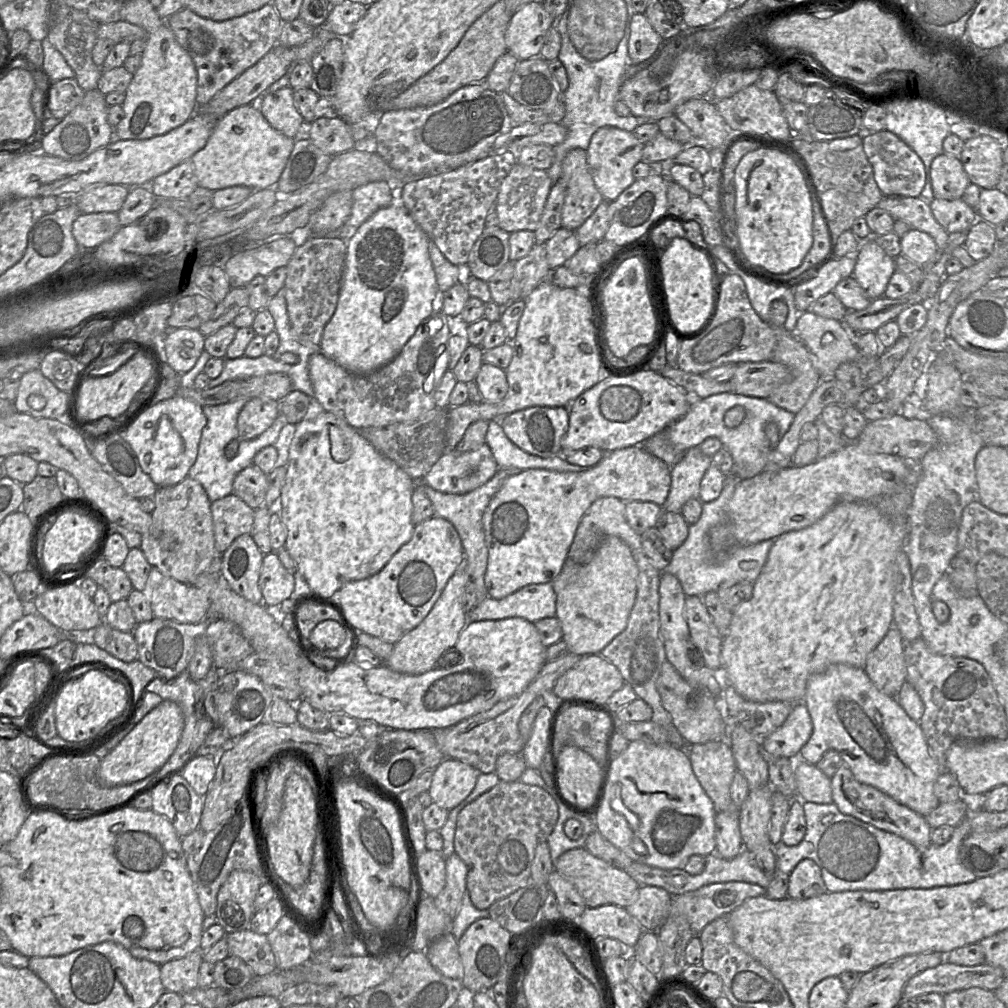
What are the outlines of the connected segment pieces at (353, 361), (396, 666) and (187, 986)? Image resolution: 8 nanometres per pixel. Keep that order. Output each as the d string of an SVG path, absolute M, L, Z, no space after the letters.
M392 204L388 207L381 208L361 224L356 232L347 240L346 259L337 306L333 316L324 327L321 342L319 344L319 351L326 357L338 363L346 371L356 375L370 374L393 360L402 350L407 341L413 336L419 324L433 313L432 302L436 296L438 285L429 254L429 244L429 237L401 204Z
M464 561L448 580L429 614L394 644L390 657L383 664L394 672L406 675L420 675L432 670L440 656L456 644L461 631L467 625L468 613L463 608L462 595L469 581L470 576Z
M196 950L161 965L161 981L165 991L184 994L199 987L199 970L203 960L202 951Z

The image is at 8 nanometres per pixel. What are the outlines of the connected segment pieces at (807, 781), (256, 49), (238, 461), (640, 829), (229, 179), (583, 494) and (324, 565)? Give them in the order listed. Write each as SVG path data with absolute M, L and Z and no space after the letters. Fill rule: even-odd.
M803 763L794 768L797 795L803 802L833 803L831 778L816 765Z
M272 3L224 21L201 17L184 7L165 21L195 64L198 106L208 103L228 83L273 49L278 44L283 23Z
M238 399L226 404L202 407L207 423L202 430L197 458L188 472L188 477L202 485L211 502L232 494L237 474L253 464L254 456L261 449L273 445L281 429L287 424L285 416L279 411L278 403L278 416L270 428L255 439L241 439L237 430L237 418L248 400L250 399Z
M643 741L629 742L627 749L617 758L612 760L609 777L605 789L604 799L598 810L597 815L593 818L595 830L597 830L607 841L624 852L634 862L644 863L651 867L657 867L665 870L684 869L688 859L692 855L708 856L716 853L715 840L715 816L716 810L713 802L708 797L697 777L695 776L689 754L684 748L677 748L670 745L656 745Z
M247 104L225 114L206 145L190 159L199 187L216 191L241 185L260 190L275 187L294 144L295 139L285 136L268 123L258 105Z
M642 446L605 452L595 466L580 472L527 469L512 473L491 499L482 518L488 550L484 578L488 597L502 599L527 585L552 583L566 562L581 518L598 498L615 497L624 502L648 501L662 507L668 497L670 485L671 467Z
M323 411L313 420L296 424L286 477L275 509L287 530L284 548L297 565L300 588L308 588L324 597L336 598L336 592L349 581L369 578L378 573L413 535L412 494L414 481L395 462L380 454L358 430L331 412ZM336 426L352 447L351 456L342 463L333 460L329 428Z

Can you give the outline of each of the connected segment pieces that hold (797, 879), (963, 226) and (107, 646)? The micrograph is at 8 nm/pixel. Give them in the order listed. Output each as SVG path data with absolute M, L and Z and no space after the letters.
M811 859L797 864L789 877L788 897L809 899L827 893L820 867Z
M934 198L929 205L937 222L948 233L969 231L978 220L976 210L962 198L955 200Z
M104 622L93 630L93 643L123 662L137 659L138 647L133 634L112 628Z

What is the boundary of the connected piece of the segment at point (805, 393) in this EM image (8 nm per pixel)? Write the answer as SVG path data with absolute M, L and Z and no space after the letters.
M775 300L771 303L768 324L776 334L776 345L771 352L771 359L768 361L786 365L792 372L793 380L774 389L767 399L781 409L797 414L819 385L821 378L814 366L814 359L804 343L796 336L795 332L785 330L784 323L787 314L788 307L783 301Z

